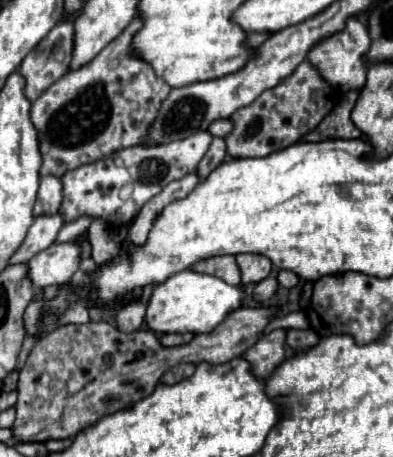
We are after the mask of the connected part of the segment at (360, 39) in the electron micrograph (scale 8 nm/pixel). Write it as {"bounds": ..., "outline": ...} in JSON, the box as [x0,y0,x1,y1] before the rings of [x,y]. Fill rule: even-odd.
{"bounds":[308,19,370,89],"outline":[[[348,19],[346,29],[320,41],[310,53],[308,53],[308,61],[312,65],[316,65],[320,69],[320,73],[324,73],[324,79],[338,89],[360,89],[366,83],[366,73],[368,73],[368,59],[366,53],[370,49],[370,33],[368,27],[364,23],[360,23],[358,19]]]}

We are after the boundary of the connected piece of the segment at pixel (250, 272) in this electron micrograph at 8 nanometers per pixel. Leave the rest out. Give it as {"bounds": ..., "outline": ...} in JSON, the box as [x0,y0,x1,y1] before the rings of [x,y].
{"bounds":[236,253,272,285],"outline":[[[252,253],[238,255],[236,261],[238,261],[238,267],[242,271],[242,283],[244,285],[260,283],[272,271],[272,263],[264,255],[252,255]]]}

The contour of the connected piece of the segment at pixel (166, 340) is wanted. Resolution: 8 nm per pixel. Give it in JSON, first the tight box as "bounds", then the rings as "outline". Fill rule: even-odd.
{"bounds":[160,333,192,347],"outline":[[[186,333],[186,335],[162,335],[162,337],[160,337],[160,343],[162,343],[164,347],[178,347],[178,345],[188,343],[190,339],[192,339],[190,333]]]}

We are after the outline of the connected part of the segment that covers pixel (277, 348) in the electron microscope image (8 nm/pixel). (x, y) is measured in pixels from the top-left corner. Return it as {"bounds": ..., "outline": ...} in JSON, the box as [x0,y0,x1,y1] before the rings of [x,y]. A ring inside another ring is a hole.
{"bounds":[244,329,288,377],"outline":[[[274,329],[244,353],[244,359],[252,361],[256,377],[270,377],[286,359],[286,333],[288,329]]]}

